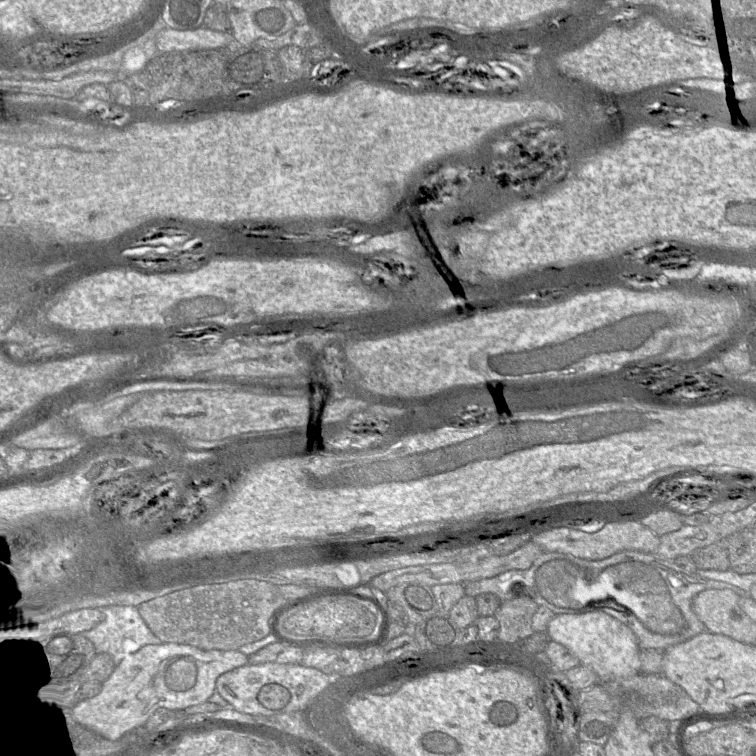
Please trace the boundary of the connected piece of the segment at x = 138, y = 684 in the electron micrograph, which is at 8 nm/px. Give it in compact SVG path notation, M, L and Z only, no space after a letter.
M163 636L142 646L138 652L125 656L105 681L101 691L83 703L95 720L95 727L110 740L119 739L125 733L144 725L158 708L184 710L207 701L215 692L218 677L237 667L248 664L248 656L237 650L203 649L194 642Z

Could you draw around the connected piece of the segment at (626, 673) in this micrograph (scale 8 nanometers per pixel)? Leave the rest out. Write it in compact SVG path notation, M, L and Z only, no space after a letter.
M603 609L555 614L548 624L546 633L550 640L560 643L577 656L581 665L591 668L598 675L599 682L625 679L640 673L640 648L635 634L626 624Z

